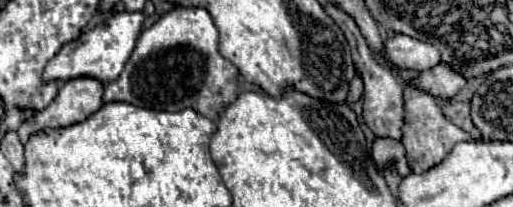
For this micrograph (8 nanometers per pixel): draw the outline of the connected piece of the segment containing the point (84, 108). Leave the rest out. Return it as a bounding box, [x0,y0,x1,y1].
[18,78,104,144]

